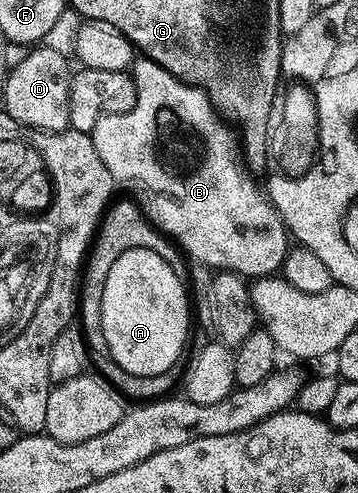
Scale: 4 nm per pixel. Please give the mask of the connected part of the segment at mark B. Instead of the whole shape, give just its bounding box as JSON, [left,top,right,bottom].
[90,58,290,277]

